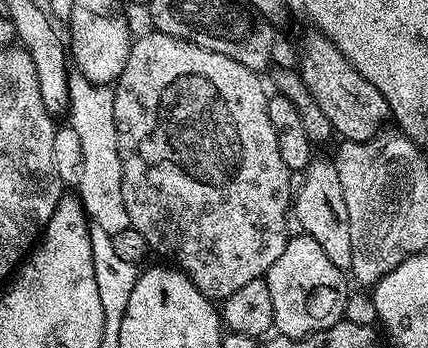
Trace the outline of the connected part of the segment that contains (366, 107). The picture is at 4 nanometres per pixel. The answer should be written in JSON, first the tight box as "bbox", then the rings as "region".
{"bbox":[298,31,391,141],"region":[[[310,31],[303,39],[302,58],[298,65],[312,99],[316,99],[316,107],[324,111],[328,123],[332,123],[335,134],[342,141],[367,141],[383,132],[385,125],[382,124],[391,120],[384,95],[380,95],[380,91],[376,91],[376,87],[368,83],[368,79],[360,75],[348,59],[344,59],[342,52],[323,33]]]}

